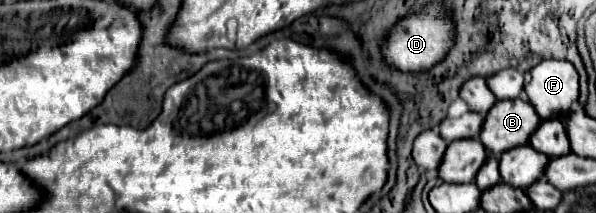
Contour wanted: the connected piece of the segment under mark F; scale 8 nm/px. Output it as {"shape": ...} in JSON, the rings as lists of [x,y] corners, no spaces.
{"shape":[[[548,59],[530,71],[530,81],[524,91],[544,121],[558,117],[566,123],[572,103],[580,97],[578,87],[578,73],[570,61]]]}

